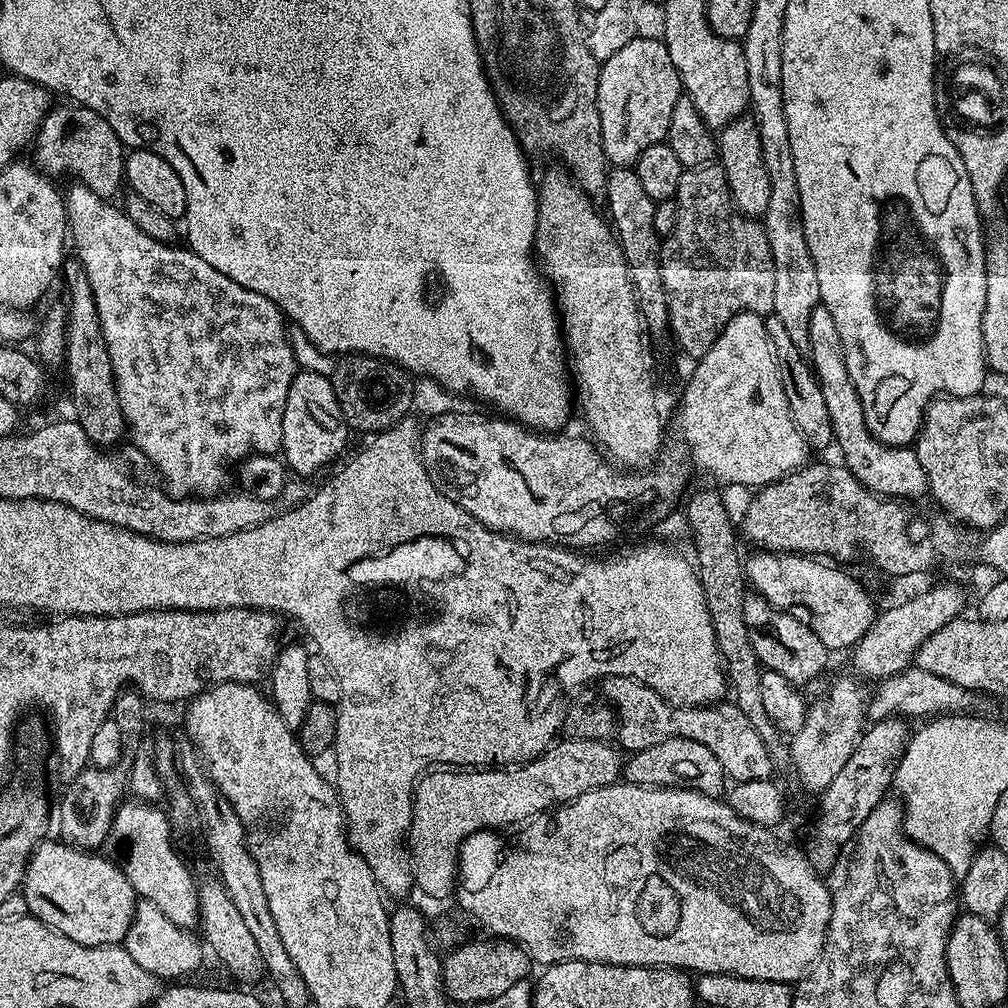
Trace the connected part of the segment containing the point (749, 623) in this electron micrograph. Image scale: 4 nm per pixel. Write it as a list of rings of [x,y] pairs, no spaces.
[[[748,594],[744,598],[744,617],[746,630],[750,634],[750,642],[754,646],[754,654],[767,671],[777,672],[790,678],[798,686],[805,686],[816,680],[824,672],[828,664],[830,649],[824,645],[822,638],[814,634],[814,630],[799,615],[788,610],[776,608],[766,602],[759,594]]]

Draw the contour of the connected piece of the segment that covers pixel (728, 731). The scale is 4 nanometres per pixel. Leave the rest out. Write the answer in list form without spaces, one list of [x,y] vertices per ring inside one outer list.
[[[632,676],[603,677],[603,699],[615,709],[617,721],[628,727],[628,736],[620,740],[619,747],[625,753],[641,752],[650,746],[658,746],[670,738],[690,738],[694,742],[702,742],[718,762],[722,762],[725,773],[733,781],[752,779],[769,779],[773,775],[772,758],[758,730],[750,726],[750,718],[738,710],[735,702],[717,702],[703,706],[685,706],[672,704],[642,681]]]

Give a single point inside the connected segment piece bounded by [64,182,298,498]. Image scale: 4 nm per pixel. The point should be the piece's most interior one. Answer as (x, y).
(202, 366)

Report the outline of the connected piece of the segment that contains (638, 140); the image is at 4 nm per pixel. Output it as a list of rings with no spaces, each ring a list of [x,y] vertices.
[[[644,34],[637,35],[636,39],[626,42],[618,54],[609,60],[603,61],[598,78],[598,114],[602,122],[602,146],[612,166],[632,166],[649,146],[662,144],[667,141],[670,130],[670,114],[674,114],[674,106],[682,98],[680,75],[670,62],[670,50],[666,50],[663,39],[651,40]]]

